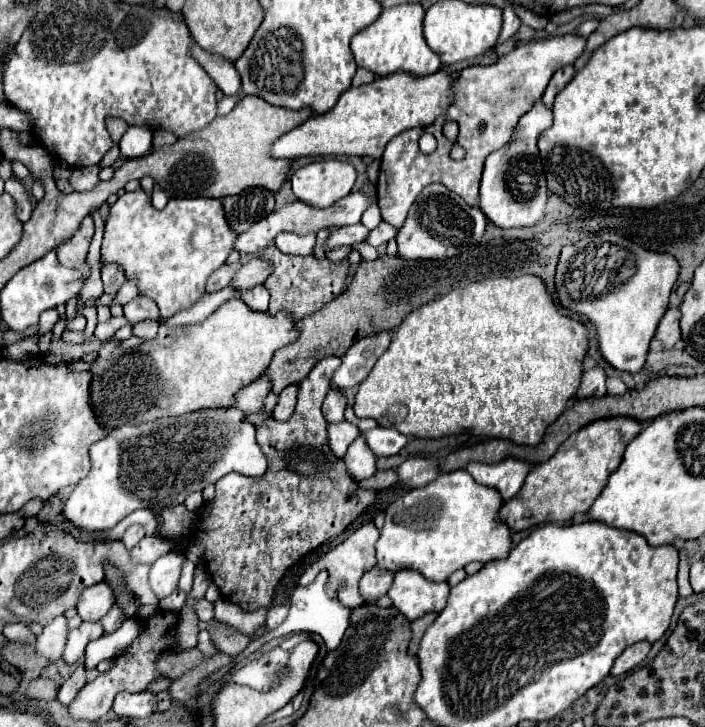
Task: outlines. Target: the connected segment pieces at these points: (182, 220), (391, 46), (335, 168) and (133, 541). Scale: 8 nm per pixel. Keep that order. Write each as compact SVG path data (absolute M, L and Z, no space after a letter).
M140 188L126 192L110 206L100 264L118 262L124 266L126 278L138 282L140 294L158 304L162 318L170 318L204 294L206 278L226 262L234 240L236 234L224 218L220 200L174 198L164 210L156 210Z
M406 2L390 10L382 10L378 20L352 38L352 54L360 68L374 72L376 76L388 76L394 72L408 72L414 76L434 74L442 68L440 58L428 48L422 36L424 8L418 2Z
M326 158L302 166L292 176L292 192L312 208L326 208L348 196L356 180L352 164Z
M132 524L130 528L126 528L126 532L122 536L122 542L128 550L132 550L142 538L144 538L144 528L140 524Z

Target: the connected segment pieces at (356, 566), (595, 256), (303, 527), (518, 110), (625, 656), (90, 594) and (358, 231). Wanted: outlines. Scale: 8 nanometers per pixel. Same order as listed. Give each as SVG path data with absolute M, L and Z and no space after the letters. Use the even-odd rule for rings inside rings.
M372 522L362 524L358 530L354 530L344 542L340 542L338 546L334 546L330 552L326 552L324 556L320 556L300 578L300 584L304 584L306 580L310 582L310 578L314 578L320 570L328 572L328 594L336 596L340 604L348 606L348 608L356 608L362 604L362 596L358 592L358 580L362 578L362 574L366 574L370 568L374 568L376 558L374 558L374 544L378 540L380 532L376 530L376 526Z
M592 234L562 248L554 284L560 304L594 324L602 358L616 370L636 374L646 362L650 340L668 308L676 278L674 256L648 252L618 234Z
M322 358L300 382L292 418L278 424L260 424L256 428L256 440L268 458L268 470L264 476L255 478L233 472L218 480L210 514L206 516L206 520L192 520L190 526L186 526L182 520L182 516L186 514L184 504L170 506L160 512L160 536L168 540L192 538L190 542L200 542L204 546L206 570L212 582L220 588L222 598L240 606L244 612L268 608L274 596L274 588L284 572L312 548L342 534L348 524L354 522L366 510L366 506L374 502L376 492L358 488L358 484L354 484L354 480L346 474L344 462L332 456L332 452L328 456L328 424L320 412L320 406L330 390L330 376L338 366L340 358Z
M564 34L556 38L534 40L514 48L510 54L498 58L490 66L468 66L460 72L460 78L452 84L452 104L448 110L426 128L410 128L386 146L386 152L380 160L380 178L376 182L376 196L382 220L392 224L396 230L402 228L410 206L424 186L432 182L444 184L448 190L456 192L466 204L478 206L478 188L482 178L484 160L490 152L502 148L518 124L518 120L542 100L542 94L554 76L554 72L566 64L572 64L586 46L586 40L576 34ZM446 120L454 120L460 126L456 142L450 142L442 134ZM430 132L436 136L438 146L432 154L424 154L418 148L418 138ZM454 144L460 144L466 150L462 160L452 160L450 150Z
M638 642L638 644L632 644L630 648L626 648L626 652L622 652L622 656L618 656L618 660L614 662L614 668L612 668L612 676L622 676L626 674L628 670L636 668L644 658L646 654L650 652L650 642Z
M100 582L86 588L80 594L76 610L84 622L98 622L112 606L114 606L114 596L110 586L106 582Z
M358 222L358 224L352 224L352 226L342 226L342 228L336 228L330 232L328 240L324 242L324 252L328 254L330 250L334 248L340 248L340 246L356 246L360 242L364 242L368 238L370 230Z

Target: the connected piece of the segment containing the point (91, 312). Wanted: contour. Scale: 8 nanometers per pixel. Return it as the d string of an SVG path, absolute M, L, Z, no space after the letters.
M86 306L82 309L82 313L87 320L86 330L84 332L86 332L86 337L89 339L94 336L94 331L98 323L97 311L94 306Z

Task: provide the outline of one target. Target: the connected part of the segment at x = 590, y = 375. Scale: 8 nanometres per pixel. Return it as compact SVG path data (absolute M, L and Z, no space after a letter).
M600 366L582 374L576 398L588 398L588 396L606 396L606 374Z

